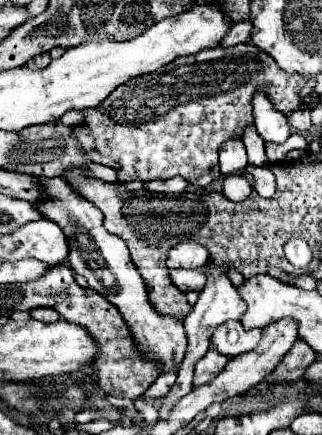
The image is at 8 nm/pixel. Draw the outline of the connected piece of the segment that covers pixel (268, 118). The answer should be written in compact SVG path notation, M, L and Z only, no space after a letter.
M256 90L252 96L252 112L254 112L254 126L264 142L284 142L290 136L290 126L286 116L274 110L272 102L266 96L266 90Z

